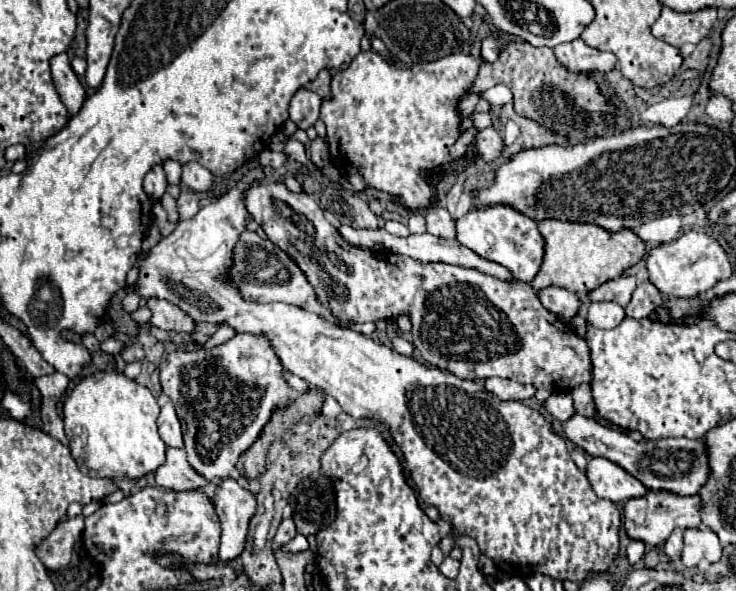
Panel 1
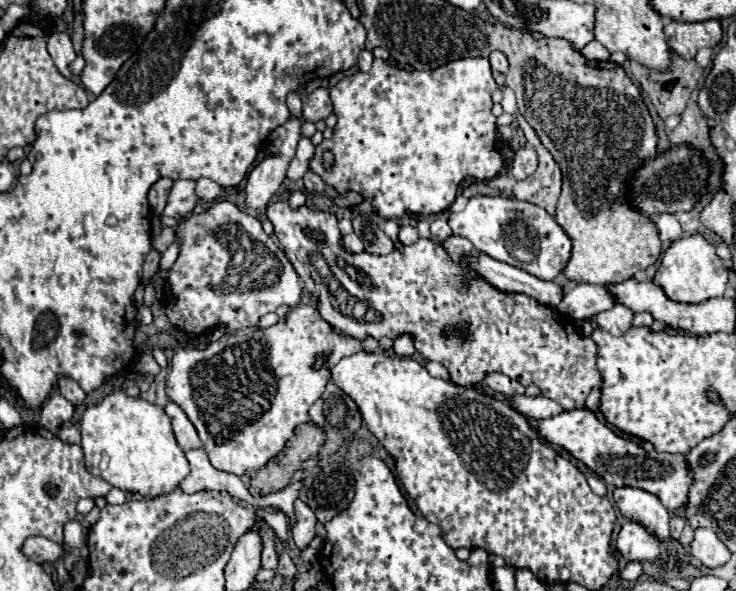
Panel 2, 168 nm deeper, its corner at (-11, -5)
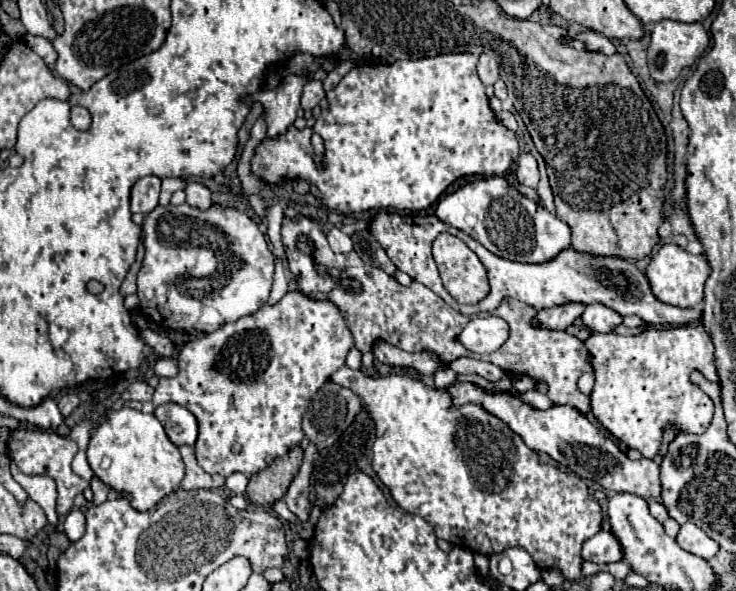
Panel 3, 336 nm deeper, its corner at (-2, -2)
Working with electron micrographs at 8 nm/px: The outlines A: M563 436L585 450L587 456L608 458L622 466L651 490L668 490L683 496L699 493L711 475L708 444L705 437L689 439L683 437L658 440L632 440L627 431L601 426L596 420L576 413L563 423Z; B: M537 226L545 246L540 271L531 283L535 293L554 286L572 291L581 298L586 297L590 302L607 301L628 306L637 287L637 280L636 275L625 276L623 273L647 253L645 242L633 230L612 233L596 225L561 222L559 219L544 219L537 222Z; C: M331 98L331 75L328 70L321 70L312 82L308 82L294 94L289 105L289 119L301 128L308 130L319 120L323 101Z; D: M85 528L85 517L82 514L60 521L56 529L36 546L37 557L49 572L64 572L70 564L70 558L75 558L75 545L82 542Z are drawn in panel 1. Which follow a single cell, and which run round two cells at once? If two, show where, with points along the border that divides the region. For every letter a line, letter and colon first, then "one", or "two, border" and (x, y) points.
A: one
B: two, border (622, 275), (609, 279), (592, 289), (585, 296)
C: two, border (303, 87), (315, 92), (323, 100)
D: one

